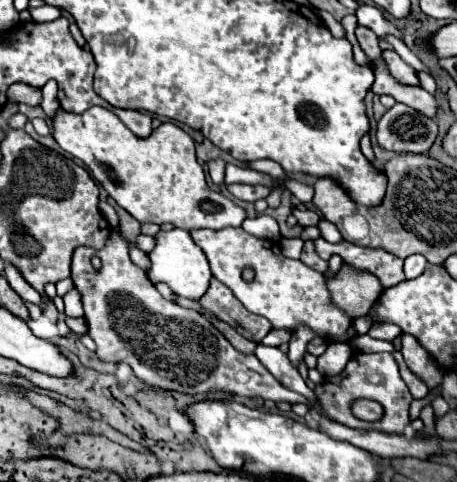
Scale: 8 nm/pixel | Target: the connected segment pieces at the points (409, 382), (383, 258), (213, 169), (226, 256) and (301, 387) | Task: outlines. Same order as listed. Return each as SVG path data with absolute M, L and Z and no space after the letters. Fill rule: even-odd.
M394 351L392 355L398 363L401 378L404 380L408 388L410 388L410 394L412 394L416 400L426 398L426 396L428 396L428 388L426 388L426 384L424 384L424 382L422 382L422 380L420 380L415 374L410 372L401 352Z
M318 238L316 252L322 260L330 260L332 254L338 254L344 260L344 264L352 266L354 270L374 274L380 280L382 290L396 286L400 280L402 282L406 280L402 272L404 260L396 258L394 254L388 254L382 248L364 248L346 240L340 240L338 244L330 244L324 238Z
M216 158L208 162L208 174L212 178L214 184L222 184L224 182L224 160Z
M222 228L222 230L190 230L192 240L202 248L208 258L212 276L226 284L232 294L252 312L270 320L272 328L292 330L296 324L306 322L322 338L344 336L350 328L348 314L336 310L328 302L328 288L324 288L324 274L308 268L300 260L282 256L280 246L272 240L256 238L244 228ZM252 266L256 276L252 282L242 280L242 268Z
M258 344L254 354L280 382L284 382L286 388L290 388L290 390L294 390L298 394L304 394L308 400L314 400L314 392L306 386L306 382L302 380L302 376L298 374L296 366L290 362L286 352L282 352L280 348Z

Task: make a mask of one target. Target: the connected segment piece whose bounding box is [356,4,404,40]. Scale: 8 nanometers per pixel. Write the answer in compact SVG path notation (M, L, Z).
M368 4L360 6L360 8L356 10L356 18L358 18L358 24L360 24L360 26L370 28L378 38L384 38L384 36L392 34L392 36L404 40L404 34L402 34L402 30L396 26L396 22L386 20L384 14L382 14L382 10L376 8L376 6L368 6Z

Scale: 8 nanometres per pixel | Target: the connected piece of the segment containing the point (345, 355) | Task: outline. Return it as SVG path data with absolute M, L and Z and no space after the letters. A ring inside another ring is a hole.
M344 342L328 344L328 350L322 356L318 356L318 372L322 376L328 376L328 374L336 376L340 374L340 370L344 370L350 356L352 356L350 344L344 344Z

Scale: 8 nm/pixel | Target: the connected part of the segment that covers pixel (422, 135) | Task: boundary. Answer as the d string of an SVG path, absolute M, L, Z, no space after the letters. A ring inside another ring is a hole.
M394 104L378 120L376 140L384 150L406 154L406 152L428 152L438 136L438 126L432 118L412 110L404 104Z

